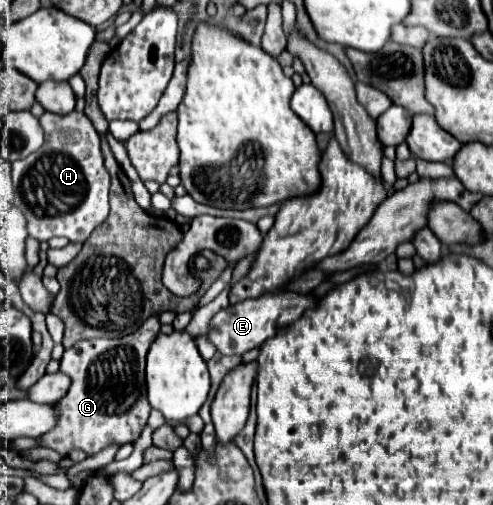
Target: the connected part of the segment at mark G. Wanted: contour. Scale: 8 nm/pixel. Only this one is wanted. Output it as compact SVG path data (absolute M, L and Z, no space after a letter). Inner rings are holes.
M150 317L142 329L128 337L78 341L78 345L66 349L60 361L60 371L66 373L72 383L68 393L54 405L58 417L54 429L38 437L38 443L46 449L58 451L63 457L74 449L82 449L88 457L92 457L110 445L136 441L152 409L146 399L144 365L146 353L158 331L158 317Z

